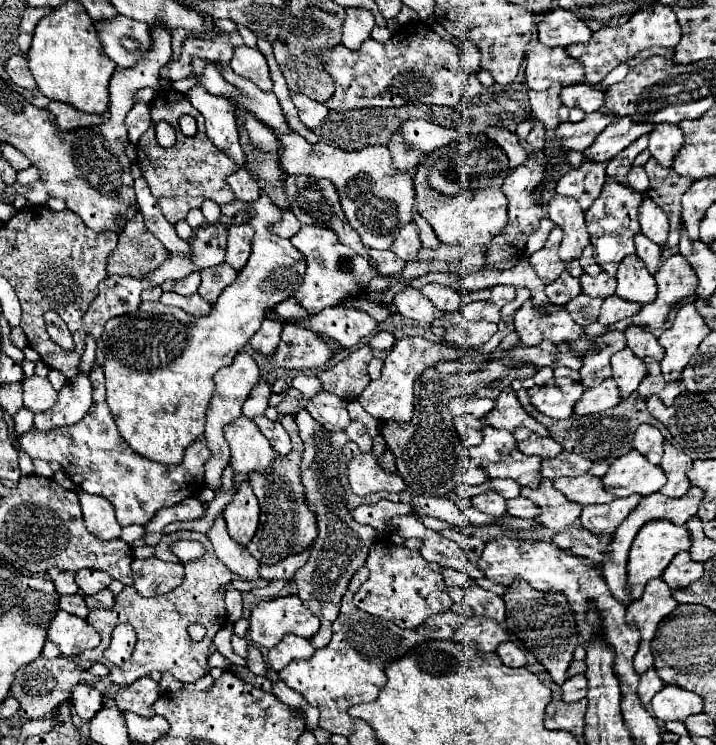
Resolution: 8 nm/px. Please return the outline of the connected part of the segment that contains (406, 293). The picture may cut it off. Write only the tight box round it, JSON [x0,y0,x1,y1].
[394,287,444,323]

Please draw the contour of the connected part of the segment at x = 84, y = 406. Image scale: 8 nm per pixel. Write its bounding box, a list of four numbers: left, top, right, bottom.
[34,375,92,431]

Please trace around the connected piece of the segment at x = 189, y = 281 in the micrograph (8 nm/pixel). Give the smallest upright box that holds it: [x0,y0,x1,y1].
[174,271,200,297]

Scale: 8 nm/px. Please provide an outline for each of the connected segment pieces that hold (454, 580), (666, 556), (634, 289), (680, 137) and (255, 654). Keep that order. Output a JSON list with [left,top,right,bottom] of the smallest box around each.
[[442,569,476,589],[628,519,692,601],[616,255,656,305],[650,123,684,167],[246,645,268,675]]

